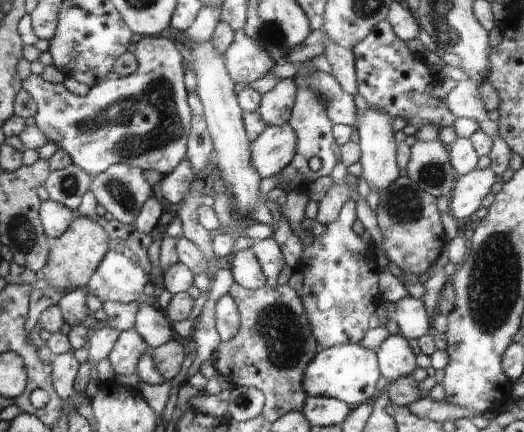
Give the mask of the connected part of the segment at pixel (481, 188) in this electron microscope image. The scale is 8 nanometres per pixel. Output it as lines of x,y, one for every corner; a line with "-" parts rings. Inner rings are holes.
491,168
469,171
457,178
449,197
449,211
459,222
480,209
482,199
492,191
496,177

